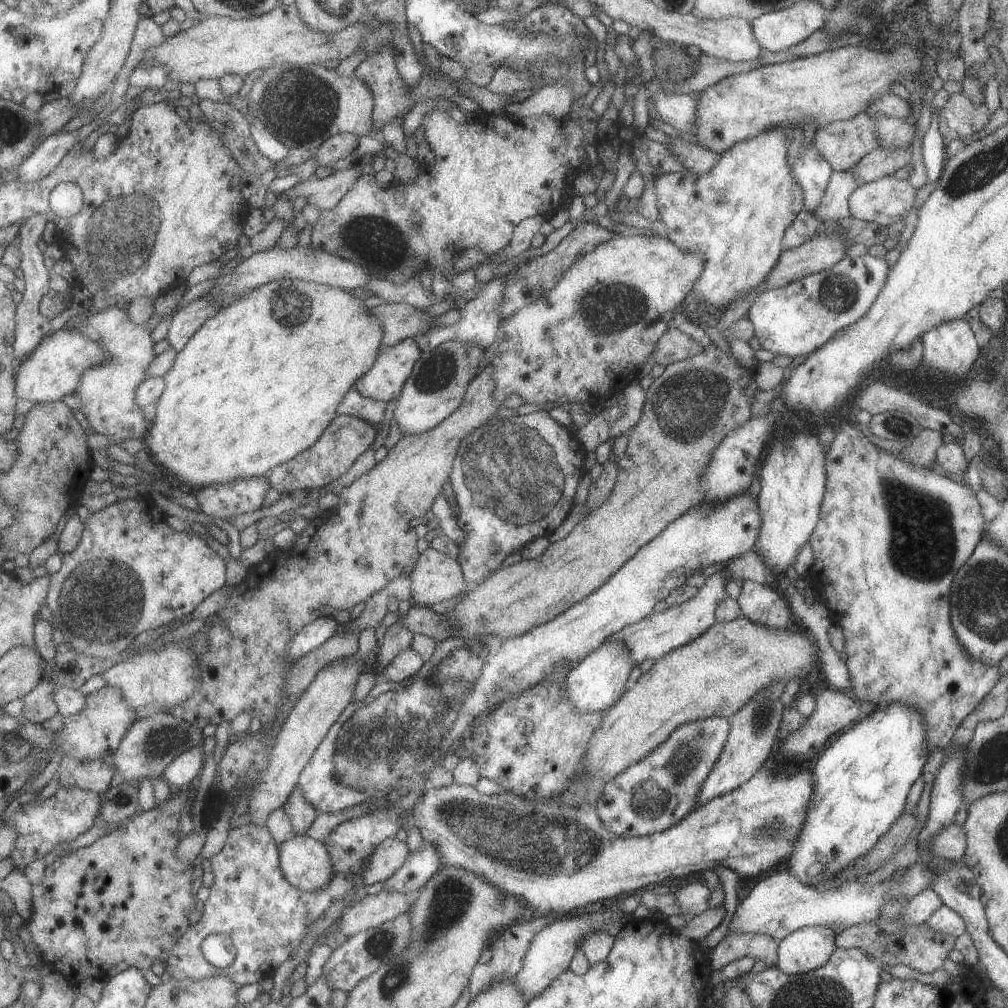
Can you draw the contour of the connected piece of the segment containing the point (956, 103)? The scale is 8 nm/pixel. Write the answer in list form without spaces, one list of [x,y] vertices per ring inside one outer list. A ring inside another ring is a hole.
[[[951,93],[938,113],[940,133],[946,144],[955,138],[969,144],[971,134],[983,130],[989,122],[985,105],[972,103],[963,93]]]

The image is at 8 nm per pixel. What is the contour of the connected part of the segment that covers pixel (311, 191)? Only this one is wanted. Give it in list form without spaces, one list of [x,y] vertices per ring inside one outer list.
[[[356,163],[342,170],[335,171],[324,179],[295,183],[291,188],[284,190],[283,194],[288,200],[296,197],[307,198],[308,203],[321,209],[330,209],[335,206],[341,197],[351,188],[352,184],[361,176]]]

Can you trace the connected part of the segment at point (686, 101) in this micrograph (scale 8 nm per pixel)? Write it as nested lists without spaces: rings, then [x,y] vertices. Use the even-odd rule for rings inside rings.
[[[658,90],[651,93],[649,102],[663,123],[673,127],[677,132],[695,134],[695,106],[699,102],[699,92],[689,94],[663,94]]]

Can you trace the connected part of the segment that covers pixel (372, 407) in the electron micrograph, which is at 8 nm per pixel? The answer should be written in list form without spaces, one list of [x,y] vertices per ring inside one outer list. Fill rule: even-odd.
[[[354,388],[349,389],[337,405],[337,415],[347,415],[363,419],[375,428],[379,429],[386,402],[376,401],[374,398],[361,396]]]

